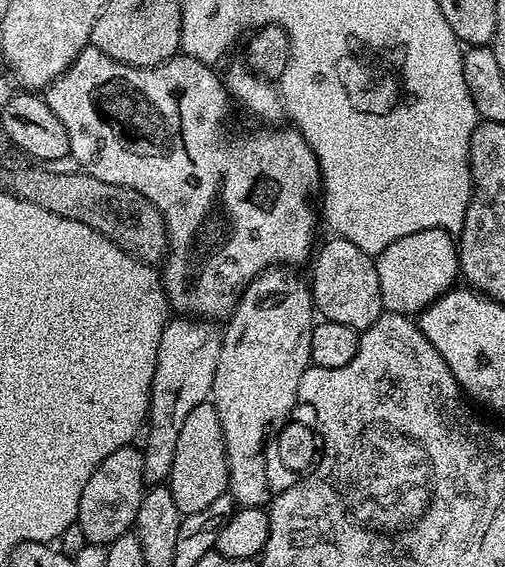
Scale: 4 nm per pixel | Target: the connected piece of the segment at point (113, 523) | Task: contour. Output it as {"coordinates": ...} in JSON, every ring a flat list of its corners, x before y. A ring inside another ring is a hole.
{"coordinates":[[131,444,112,452,112,456,108,456,108,460,104,460,104,464,100,464,96,472,92,472,80,496,76,525,84,528,87,543,107,547,112,540,127,534,136,520,136,512,142,503,143,493,141,449]]}

